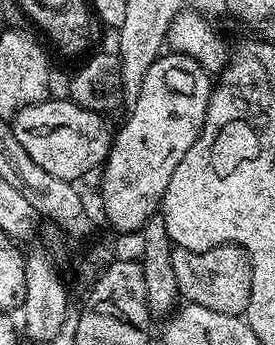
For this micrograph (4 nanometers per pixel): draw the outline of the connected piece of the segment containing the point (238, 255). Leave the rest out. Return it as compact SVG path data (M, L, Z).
M218 245L212 249L172 248L173 272L184 302L221 311L234 317L246 314L251 302L251 256L242 245Z

